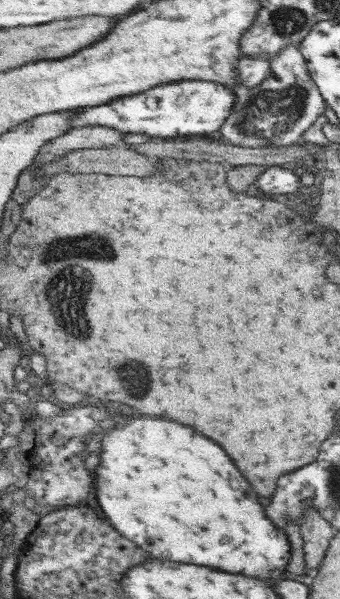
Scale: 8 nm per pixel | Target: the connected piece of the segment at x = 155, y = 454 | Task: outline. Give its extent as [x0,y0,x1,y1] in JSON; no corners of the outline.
[97,416,291,579]

